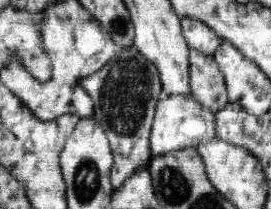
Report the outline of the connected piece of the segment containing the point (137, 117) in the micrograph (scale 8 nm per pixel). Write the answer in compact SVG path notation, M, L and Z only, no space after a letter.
M134 44L120 50L103 68L82 81L94 102L93 118L101 125L114 152L111 170L112 191L121 189L152 160L150 134L156 104L162 96L162 84L153 61L147 60Z

